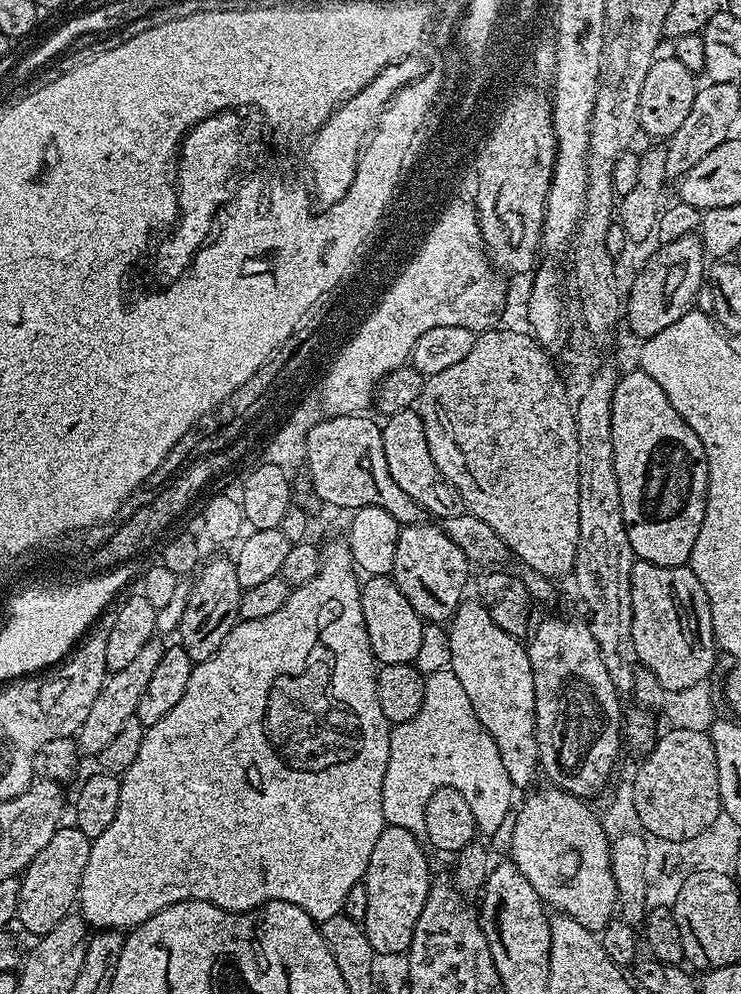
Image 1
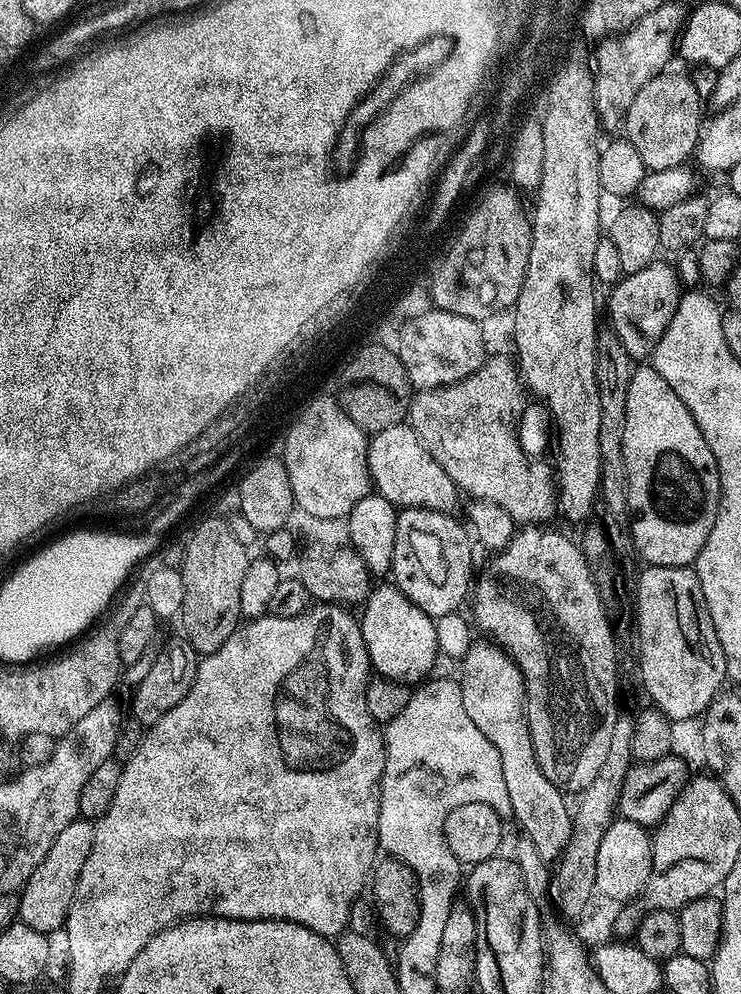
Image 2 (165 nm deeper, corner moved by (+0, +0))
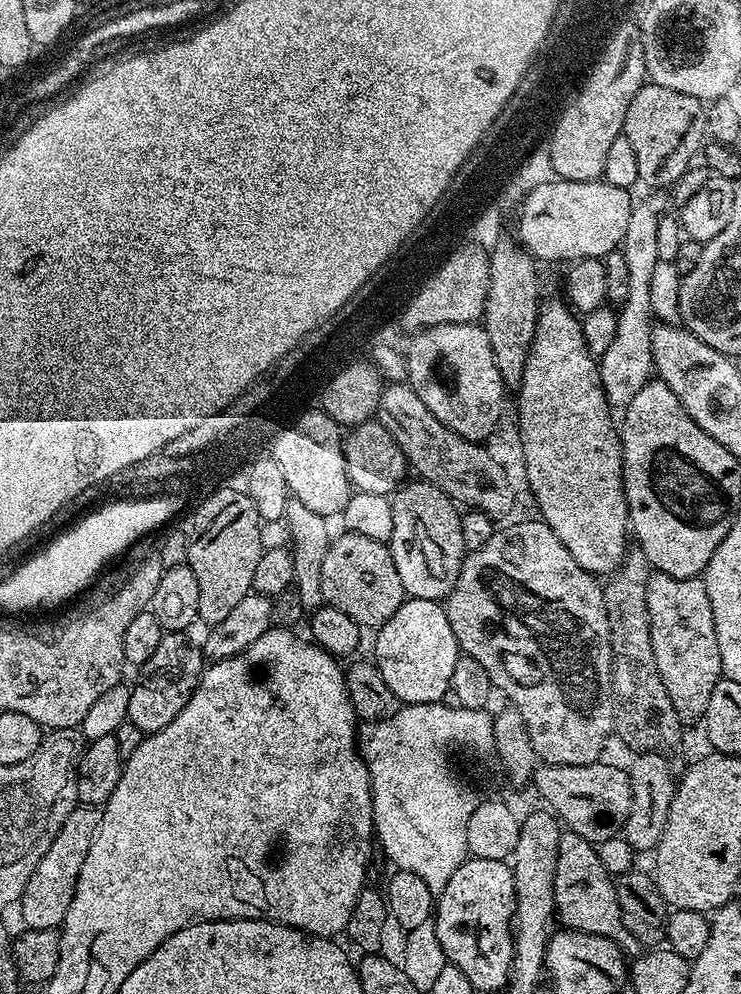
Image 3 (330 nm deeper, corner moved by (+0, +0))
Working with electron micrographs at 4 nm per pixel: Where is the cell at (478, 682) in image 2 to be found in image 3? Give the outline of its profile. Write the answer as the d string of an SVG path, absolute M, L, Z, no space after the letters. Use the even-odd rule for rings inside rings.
M564 830L558 842L558 866L554 874L555 915L565 929L586 934L598 934L610 938L629 957L640 955L642 945L630 930L624 928L622 914L618 910L616 884L605 866L600 864L594 844L578 834Z

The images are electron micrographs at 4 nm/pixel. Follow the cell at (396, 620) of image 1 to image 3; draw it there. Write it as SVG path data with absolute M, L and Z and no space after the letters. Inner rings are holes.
M426 598L405 599L404 604L398 606L398 610L394 612L394 618L387 620L375 636L374 663L382 678L386 678L386 686L390 686L390 690L394 690L394 694L400 699L401 705L441 703L449 695L455 663L461 658L462 653L454 638L454 630L450 630L448 609L441 601Z

